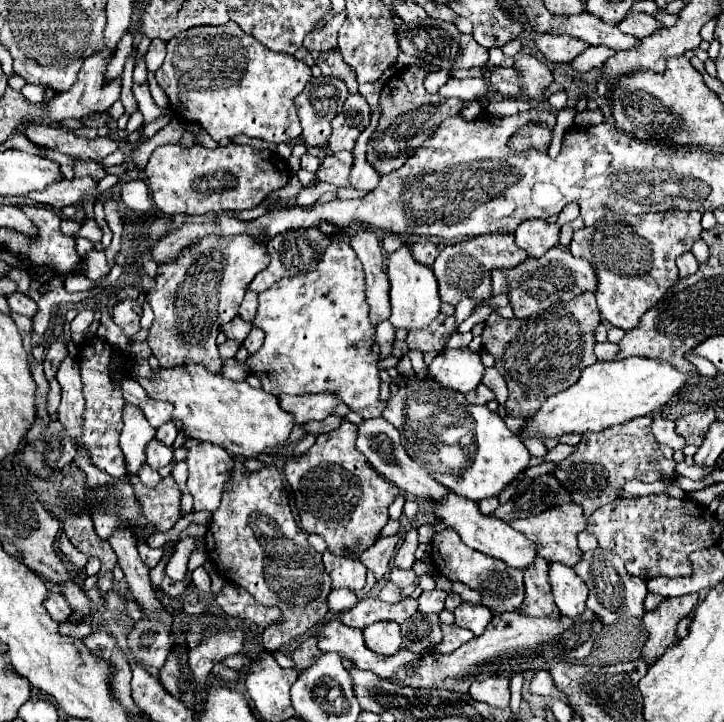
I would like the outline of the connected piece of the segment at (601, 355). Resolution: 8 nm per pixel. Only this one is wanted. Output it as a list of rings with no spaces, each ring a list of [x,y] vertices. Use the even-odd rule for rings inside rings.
[[[596,342],[594,344],[594,354],[598,360],[614,360],[614,352],[616,352],[616,344],[610,342]]]

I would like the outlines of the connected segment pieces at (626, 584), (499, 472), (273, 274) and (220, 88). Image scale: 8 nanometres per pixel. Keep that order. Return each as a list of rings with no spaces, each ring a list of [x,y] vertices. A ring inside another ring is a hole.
[[[596,548],[592,552],[584,552],[582,560],[574,566],[574,572],[586,582],[590,590],[586,608],[590,608],[604,624],[614,624],[616,620],[630,616],[644,616],[642,600],[646,596],[646,582],[630,576],[620,556],[616,556],[612,550]]]
[[[416,372],[412,378],[404,376],[404,382],[398,384],[398,390],[394,394],[390,394],[390,398],[386,400],[382,418],[386,418],[400,432],[406,454],[412,460],[416,460],[436,482],[440,482],[448,490],[456,492],[458,496],[470,498],[474,502],[496,496],[520,472],[524,472],[524,468],[528,466],[528,460],[532,458],[530,452],[526,450],[526,446],[522,444],[522,440],[508,430],[508,426],[496,412],[492,412],[486,406],[468,404],[464,394],[448,390],[428,376],[418,378]]]
[[[298,228],[298,230],[286,230],[274,236],[274,240],[268,242],[268,252],[270,252],[270,264],[256,274],[256,278],[250,282],[252,292],[262,292],[270,288],[274,282],[282,280],[284,276],[296,276],[296,274],[306,274],[316,268],[316,264],[322,260],[324,250],[330,246],[332,236],[322,234],[318,228]]]
[[[224,24],[224,26],[206,26],[206,28],[190,28],[190,32],[180,32],[174,40],[170,40],[170,44],[166,46],[168,48],[168,54],[166,54],[166,60],[164,64],[160,66],[160,70],[154,74],[156,76],[156,82],[158,86],[166,92],[168,100],[170,100],[170,106],[172,106],[172,112],[186,120],[186,122],[200,122],[200,126],[218,142],[222,138],[232,138],[236,134],[246,134],[250,138],[260,138],[260,140],[266,140],[266,142],[274,142],[274,144],[280,144],[280,142],[292,142],[296,140],[300,134],[302,134],[302,128],[300,128],[300,120],[298,120],[298,114],[296,114],[296,108],[294,108],[294,98],[304,90],[304,86],[308,84],[308,80],[312,78],[312,72],[310,68],[296,60],[294,56],[278,56],[278,52],[266,52],[266,48],[262,48],[262,44],[258,44],[258,40],[246,36],[242,32],[242,28],[238,28],[238,24]]]

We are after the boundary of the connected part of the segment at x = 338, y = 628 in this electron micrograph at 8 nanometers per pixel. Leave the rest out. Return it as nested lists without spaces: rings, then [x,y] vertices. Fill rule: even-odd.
[[[336,618],[326,622],[314,636],[318,638],[318,648],[322,652],[336,652],[340,654],[340,658],[352,660],[356,668],[370,670],[382,678],[392,676],[394,670],[398,670],[398,666],[410,668],[410,664],[418,660],[418,656],[422,656],[422,654],[414,654],[406,650],[400,650],[394,656],[378,656],[366,648],[362,640],[362,630],[346,628]]]

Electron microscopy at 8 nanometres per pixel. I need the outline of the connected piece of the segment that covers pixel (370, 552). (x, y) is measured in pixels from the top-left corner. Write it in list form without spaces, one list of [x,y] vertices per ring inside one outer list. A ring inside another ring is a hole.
[[[398,536],[380,538],[380,540],[376,540],[366,552],[353,556],[353,559],[360,560],[368,570],[374,572],[376,580],[380,580],[380,578],[388,572],[388,568],[390,568],[392,554],[394,554],[394,548],[396,548],[398,540],[400,540]]]

